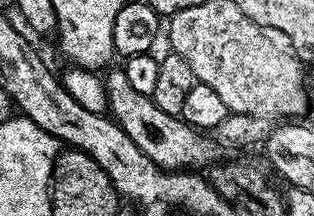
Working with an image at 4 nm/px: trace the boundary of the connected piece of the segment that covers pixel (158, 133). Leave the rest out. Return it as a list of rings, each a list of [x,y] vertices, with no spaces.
[[[123,68],[111,69],[107,70],[108,77],[103,78],[107,93],[107,112],[122,127],[122,131],[126,131],[130,139],[134,139],[136,146],[156,164],[157,170],[196,171],[221,160],[222,146],[211,136],[199,129],[193,129],[180,117],[166,115],[166,111],[158,108],[151,97],[138,95],[138,91],[130,87]]]

